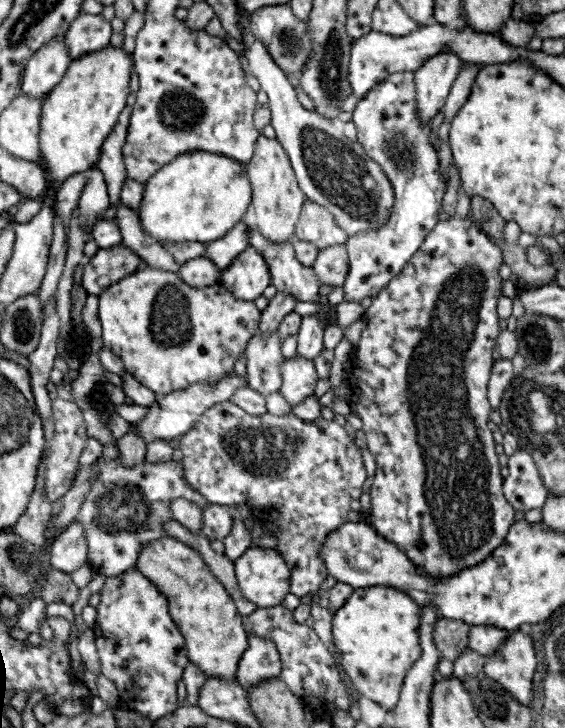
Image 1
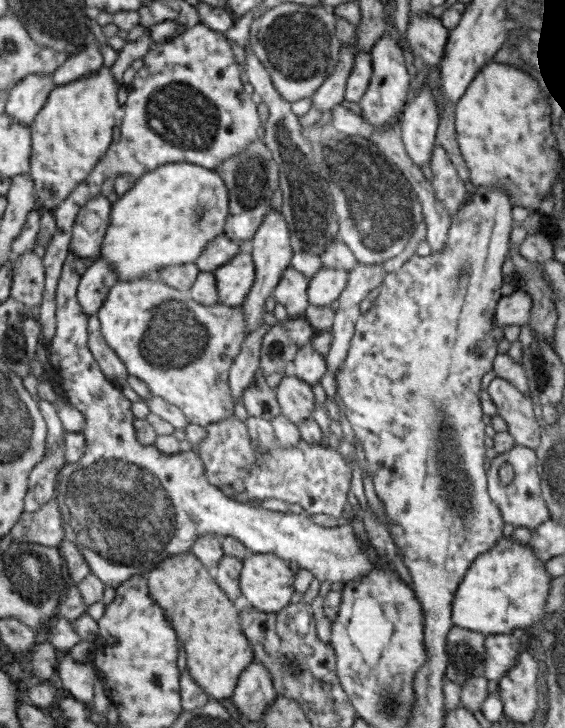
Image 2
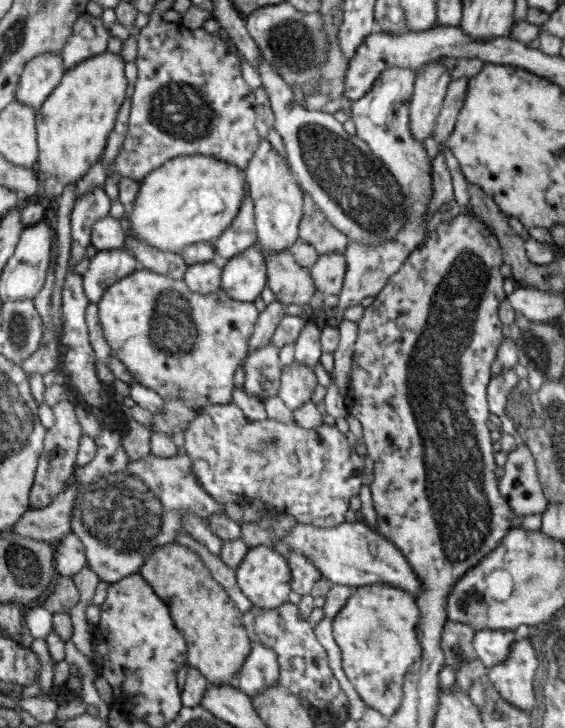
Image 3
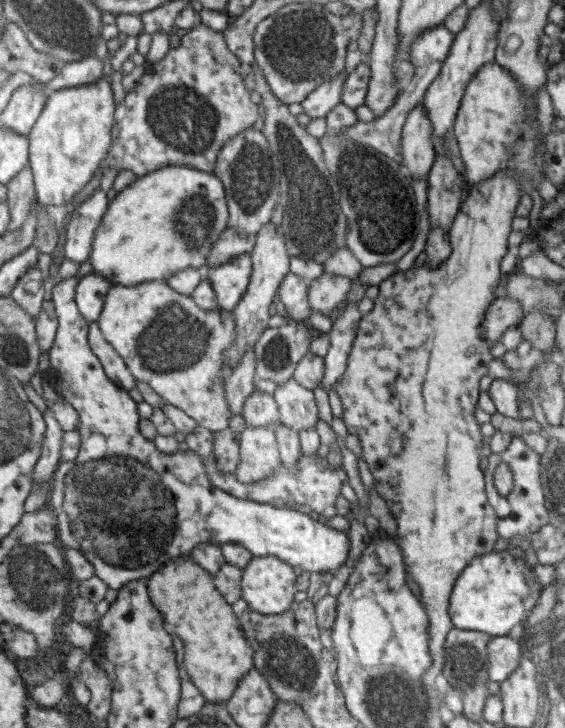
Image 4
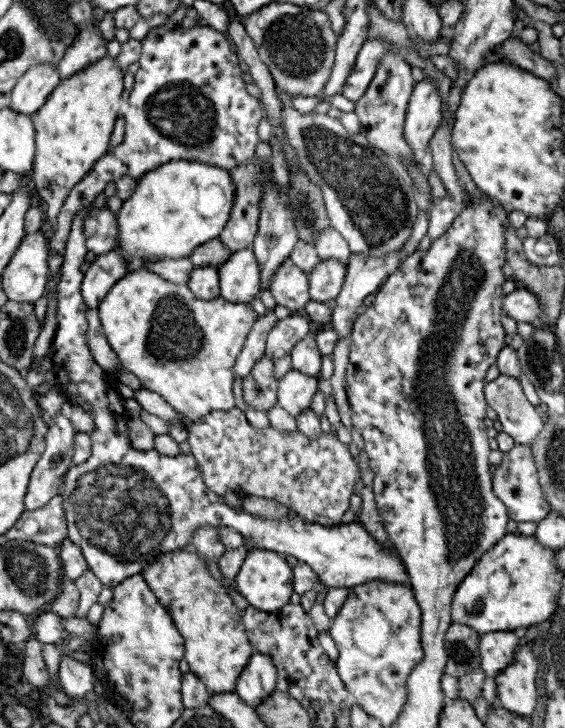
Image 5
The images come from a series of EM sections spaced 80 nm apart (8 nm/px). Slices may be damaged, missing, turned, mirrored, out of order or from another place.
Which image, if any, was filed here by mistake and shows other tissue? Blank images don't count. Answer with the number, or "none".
none

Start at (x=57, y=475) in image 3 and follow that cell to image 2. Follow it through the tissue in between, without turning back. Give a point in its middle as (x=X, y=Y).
(x=42, y=482)

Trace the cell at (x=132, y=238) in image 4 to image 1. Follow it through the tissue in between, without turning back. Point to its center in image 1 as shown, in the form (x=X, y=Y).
(x=200, y=197)

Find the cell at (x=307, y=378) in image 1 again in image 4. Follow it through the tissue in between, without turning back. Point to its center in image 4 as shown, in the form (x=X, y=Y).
(x=297, y=410)

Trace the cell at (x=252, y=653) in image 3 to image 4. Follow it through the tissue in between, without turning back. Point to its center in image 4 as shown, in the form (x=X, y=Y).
(x=252, y=702)

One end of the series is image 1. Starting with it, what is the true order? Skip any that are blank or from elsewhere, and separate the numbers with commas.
1, 3, 5, 2, 4

